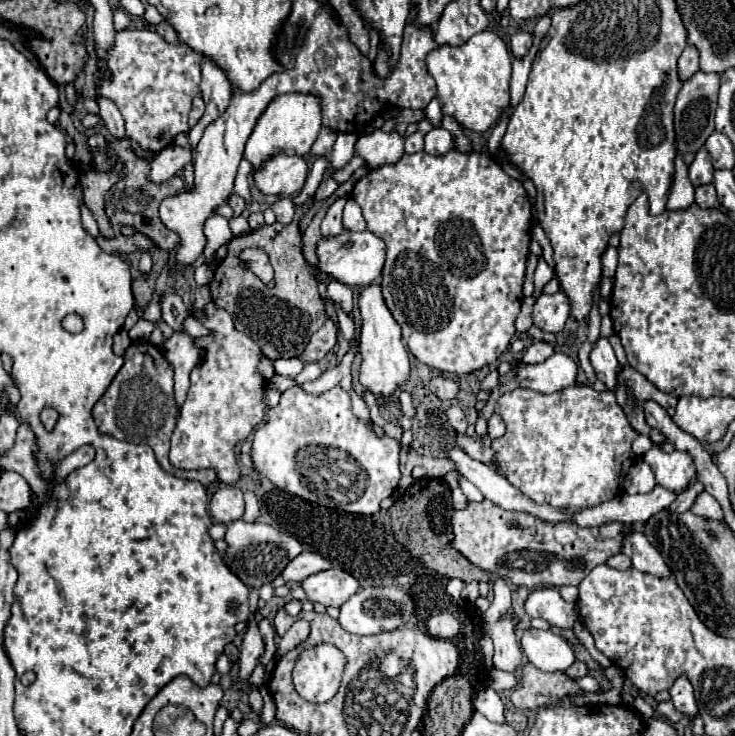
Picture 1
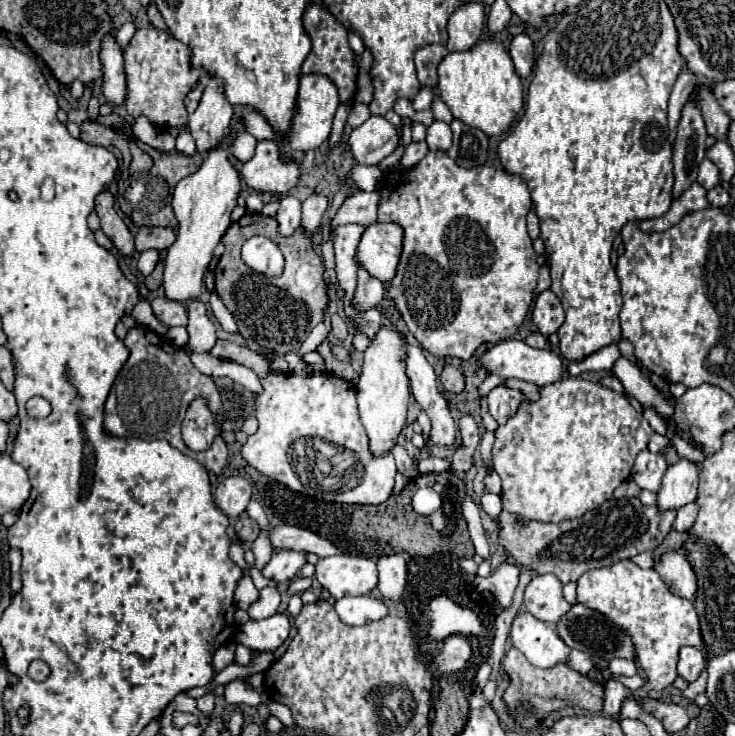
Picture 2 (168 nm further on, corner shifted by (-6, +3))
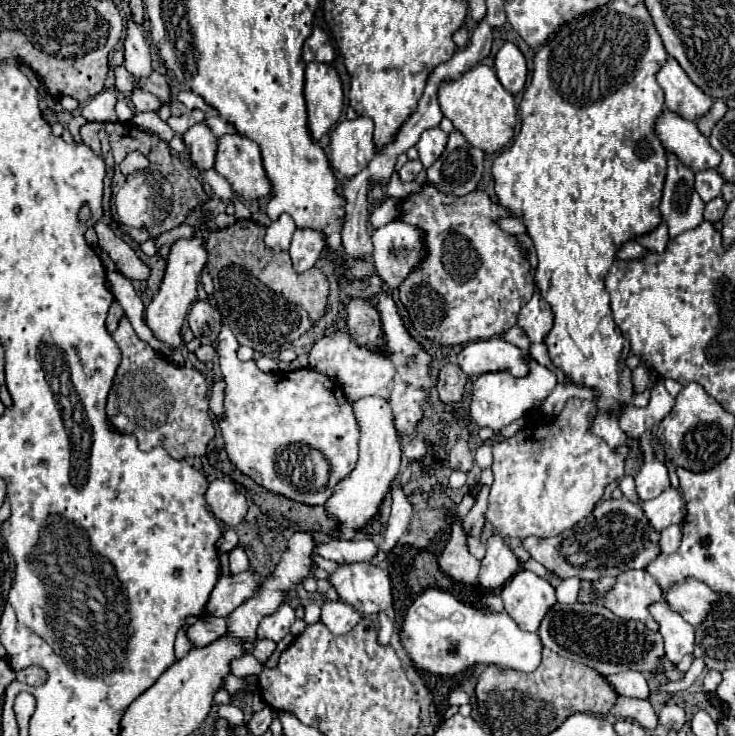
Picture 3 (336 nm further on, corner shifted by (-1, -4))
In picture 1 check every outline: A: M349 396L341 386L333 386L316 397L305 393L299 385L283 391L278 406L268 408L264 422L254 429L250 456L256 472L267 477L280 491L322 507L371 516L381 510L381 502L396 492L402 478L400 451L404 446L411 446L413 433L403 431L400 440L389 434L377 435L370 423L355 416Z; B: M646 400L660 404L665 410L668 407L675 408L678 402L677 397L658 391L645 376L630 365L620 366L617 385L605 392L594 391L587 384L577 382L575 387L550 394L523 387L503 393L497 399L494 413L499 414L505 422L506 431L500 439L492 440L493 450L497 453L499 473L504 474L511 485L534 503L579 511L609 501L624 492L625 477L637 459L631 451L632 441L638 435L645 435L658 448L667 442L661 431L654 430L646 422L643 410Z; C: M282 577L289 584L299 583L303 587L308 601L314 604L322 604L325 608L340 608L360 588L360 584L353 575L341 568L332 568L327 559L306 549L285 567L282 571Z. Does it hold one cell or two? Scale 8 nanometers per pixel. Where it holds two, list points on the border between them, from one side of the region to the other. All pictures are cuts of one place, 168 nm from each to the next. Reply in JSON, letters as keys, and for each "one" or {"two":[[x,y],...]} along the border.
{"A":"one","B":{"two":[[609,390],[613,393],[616,404],[624,413],[627,422],[638,434]]},"C":{"two":[[331,568],[329,567],[310,574],[299,583]]}}

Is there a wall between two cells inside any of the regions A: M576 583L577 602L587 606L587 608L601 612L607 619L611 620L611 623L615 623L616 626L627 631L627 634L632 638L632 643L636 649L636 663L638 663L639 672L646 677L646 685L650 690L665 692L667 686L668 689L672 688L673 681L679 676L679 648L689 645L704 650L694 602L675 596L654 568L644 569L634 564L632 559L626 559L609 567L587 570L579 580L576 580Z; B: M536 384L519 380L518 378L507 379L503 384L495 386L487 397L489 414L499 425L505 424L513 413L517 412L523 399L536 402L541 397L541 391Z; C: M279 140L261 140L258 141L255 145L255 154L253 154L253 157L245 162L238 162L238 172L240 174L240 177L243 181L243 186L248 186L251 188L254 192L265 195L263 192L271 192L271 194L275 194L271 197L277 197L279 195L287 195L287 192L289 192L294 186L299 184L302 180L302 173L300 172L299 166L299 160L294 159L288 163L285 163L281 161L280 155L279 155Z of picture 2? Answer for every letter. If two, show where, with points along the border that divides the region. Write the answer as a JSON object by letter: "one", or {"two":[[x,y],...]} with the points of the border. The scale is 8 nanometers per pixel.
{"A":"one","B":{"two":[[502,384],[519,389],[525,398]]},"C":"one"}

